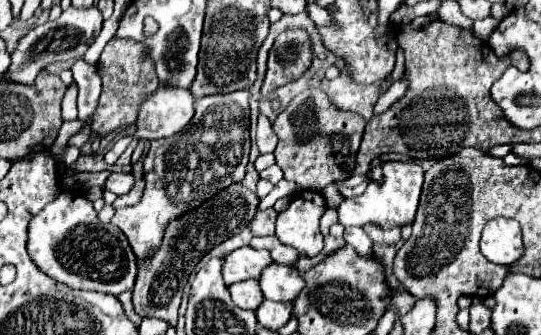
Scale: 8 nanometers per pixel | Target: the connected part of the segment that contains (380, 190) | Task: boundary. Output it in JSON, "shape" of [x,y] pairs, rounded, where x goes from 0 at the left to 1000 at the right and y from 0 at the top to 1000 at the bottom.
{"shape":[[[715,484],[708,490],[708,525],[712,543],[701,555],[697,543],[682,543],[678,567],[667,585],[634,597],[623,615],[627,663],[634,675],[675,675],[675,669],[697,669],[712,687],[719,681],[745,681],[749,669],[760,669],[771,633],[778,549],[782,549],[782,501],[774,490],[752,490],[752,484]]]}

